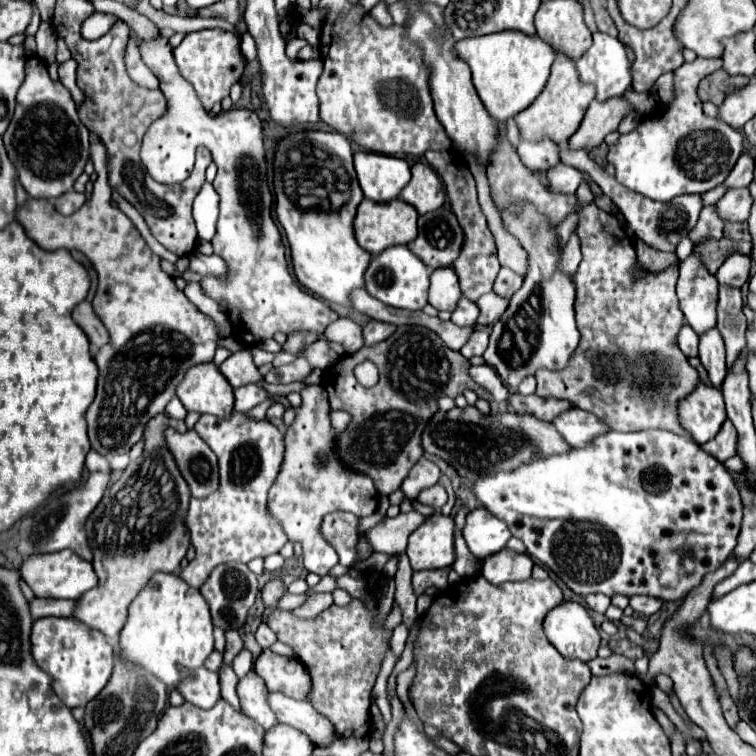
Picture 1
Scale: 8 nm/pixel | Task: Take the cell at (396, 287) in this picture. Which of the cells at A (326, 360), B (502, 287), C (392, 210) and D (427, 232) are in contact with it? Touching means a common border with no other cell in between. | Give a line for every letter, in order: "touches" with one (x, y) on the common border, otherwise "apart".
A: apart
B: apart
C: touches (389, 247)
D: touches (418, 257)

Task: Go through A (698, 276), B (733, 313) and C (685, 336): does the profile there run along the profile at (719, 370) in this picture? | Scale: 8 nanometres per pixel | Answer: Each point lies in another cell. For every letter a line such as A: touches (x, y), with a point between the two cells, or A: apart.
A: touches (708, 331)
B: touches (724, 347)
C: touches (698, 345)

